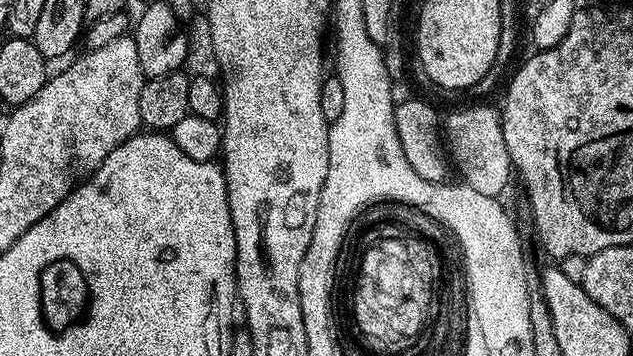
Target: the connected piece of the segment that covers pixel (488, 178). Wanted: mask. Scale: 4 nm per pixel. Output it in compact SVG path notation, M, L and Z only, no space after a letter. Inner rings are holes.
M476 105L473 109L460 109L452 113L442 125L442 136L450 154L451 164L461 173L463 184L482 191L482 195L499 198L500 192L514 177L512 157L506 151L506 139L502 135L500 114L488 105Z

